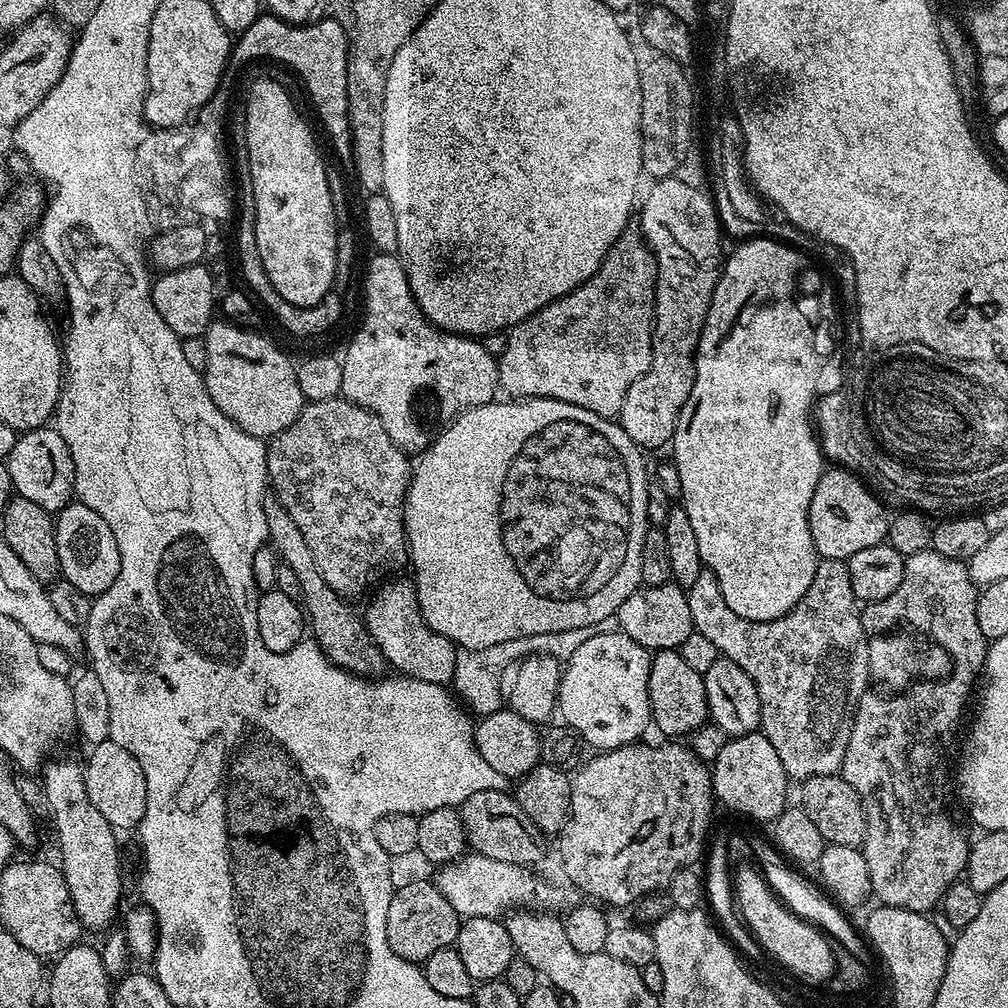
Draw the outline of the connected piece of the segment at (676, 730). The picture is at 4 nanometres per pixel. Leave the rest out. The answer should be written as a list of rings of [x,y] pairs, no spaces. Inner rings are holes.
[[[660,650],[653,655],[650,666],[650,706],[652,707],[652,724],[660,727],[668,738],[687,737],[709,723],[704,677],[680,657],[679,651]]]

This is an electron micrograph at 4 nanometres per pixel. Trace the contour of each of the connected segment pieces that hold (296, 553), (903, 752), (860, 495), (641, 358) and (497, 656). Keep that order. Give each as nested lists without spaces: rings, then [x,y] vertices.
[[[265,495],[264,513],[268,527],[267,543],[276,547],[279,559],[290,566],[290,570],[294,570],[298,577],[298,586],[302,586],[302,607],[310,621],[311,635],[312,632],[316,635],[319,651],[328,657],[331,664],[351,672],[353,676],[368,678],[373,674],[383,673],[380,671],[386,668],[385,658],[368,633],[361,613],[356,613],[345,597],[326,586],[326,578],[322,578],[318,562],[314,562],[314,554],[310,554],[310,546],[306,546],[306,538],[302,538],[302,530],[298,530],[294,518],[286,514],[282,502],[275,495]]]
[[[931,550],[919,552],[913,556],[907,557],[904,562],[904,573],[902,574],[902,582],[898,585],[898,590],[894,590],[894,594],[890,594],[890,598],[882,598],[873,604],[864,604],[860,613],[860,621],[862,626],[869,633],[883,634],[891,633],[897,626],[895,624],[916,624],[920,620],[920,628],[924,632],[928,632],[928,636],[932,639],[933,645],[939,646],[947,652],[950,661],[950,671],[939,682],[920,682],[915,686],[909,686],[903,690],[897,691],[895,694],[886,694],[890,696],[879,696],[875,690],[865,692],[863,698],[858,702],[856,707],[856,717],[852,719],[852,729],[850,730],[850,742],[846,742],[846,758],[842,762],[839,775],[843,776],[846,782],[850,782],[850,786],[854,786],[854,790],[860,795],[862,802],[862,810],[866,814],[866,838],[862,845],[862,851],[866,858],[866,866],[870,870],[870,882],[872,890],[877,900],[881,905],[890,908],[905,908],[911,912],[931,913],[931,908],[934,909],[941,903],[947,890],[953,883],[961,879],[962,873],[968,866],[968,849],[970,847],[969,837],[964,837],[964,832],[958,825],[952,821],[950,813],[944,809],[944,796],[940,791],[944,788],[944,779],[948,776],[948,768],[944,765],[944,743],[947,740],[952,740],[956,736],[956,723],[960,720],[960,715],[964,712],[964,703],[968,700],[968,691],[972,688],[972,683],[977,683],[978,677],[984,671],[984,659],[988,656],[989,641],[984,639],[982,630],[978,630],[978,620],[976,614],[976,597],[978,595],[978,586],[970,578],[968,573],[968,565],[962,560],[951,560],[942,554]]]
[[[840,466],[829,467],[818,478],[814,498],[810,498],[810,538],[814,538],[817,557],[846,562],[858,550],[885,543],[890,516],[883,507],[876,493],[857,475]]]
[[[636,226],[625,228],[624,233],[614,242],[614,246],[610,246],[606,258],[589,280],[582,282],[577,288],[570,290],[562,298],[551,300],[546,306],[542,306],[542,310],[530,314],[522,322],[513,324],[511,328],[507,329],[506,350],[502,350],[502,354],[498,357],[500,388],[503,395],[505,392],[508,395],[505,397],[515,398],[516,400],[570,402],[570,406],[582,406],[582,410],[590,410],[602,418],[615,421],[622,410],[622,402],[626,402],[626,390],[630,390],[630,386],[634,382],[638,382],[638,378],[642,378],[642,374],[646,374],[646,370],[650,370],[650,362],[652,361],[652,324],[656,320],[657,278],[658,266],[656,265],[656,256],[651,248],[648,247],[648,242],[644,239],[644,233]]]
[[[611,616],[602,618],[602,622],[594,622],[594,626],[578,626],[574,630],[558,630],[550,634],[523,636],[520,640],[502,642],[482,650],[457,651],[451,687],[461,701],[464,699],[468,703],[466,708],[469,713],[477,717],[489,716],[502,707],[502,681],[510,666],[523,660],[525,656],[533,654],[555,656],[557,660],[567,662],[574,654],[574,650],[578,650],[578,646],[582,646],[589,638],[594,638],[603,632],[615,632],[617,628],[618,621],[615,616]]]

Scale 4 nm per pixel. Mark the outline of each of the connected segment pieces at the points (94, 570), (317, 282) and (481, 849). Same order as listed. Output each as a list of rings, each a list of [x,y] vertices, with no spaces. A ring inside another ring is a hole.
[[[73,502],[64,507],[54,520],[56,529],[59,575],[78,586],[82,594],[93,598],[100,596],[110,586],[114,586],[114,578],[120,573],[120,555],[118,542],[114,542],[114,534],[106,522],[90,506]]]
[[[256,80],[248,92],[248,105],[244,108],[246,165],[252,179],[250,199],[256,204],[256,241],[262,266],[278,294],[286,302],[309,308],[325,294],[333,291],[335,278],[336,232],[334,202],[327,184],[326,160],[320,157],[316,136],[302,113],[296,109],[292,96],[276,80]]]
[[[478,790],[478,794],[470,794],[470,798],[459,805],[458,811],[467,847],[475,855],[525,866],[536,866],[543,858],[546,843],[544,832],[538,830],[538,826],[534,826],[530,818],[526,818],[522,806],[518,806],[518,802],[508,792]]]

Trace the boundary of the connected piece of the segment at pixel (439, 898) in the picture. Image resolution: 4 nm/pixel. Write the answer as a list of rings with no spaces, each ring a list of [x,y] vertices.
[[[431,879],[412,880],[391,893],[386,910],[386,938],[390,942],[390,950],[394,950],[398,958],[423,965],[430,954],[455,945],[461,923],[462,918],[454,906],[446,902],[446,894],[442,894],[440,887]]]

